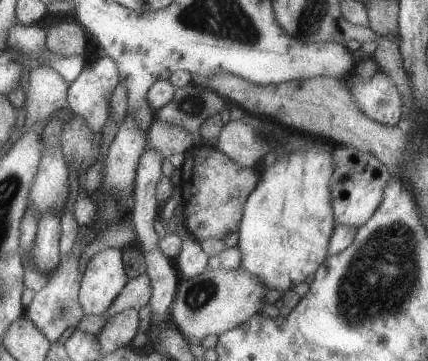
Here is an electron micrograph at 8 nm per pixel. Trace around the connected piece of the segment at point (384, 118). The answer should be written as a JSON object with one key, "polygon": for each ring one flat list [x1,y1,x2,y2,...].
{"polygon":[[376,69,367,80,358,80,353,72,346,82,362,115,382,125,401,125,402,97,394,81,382,69]]}

